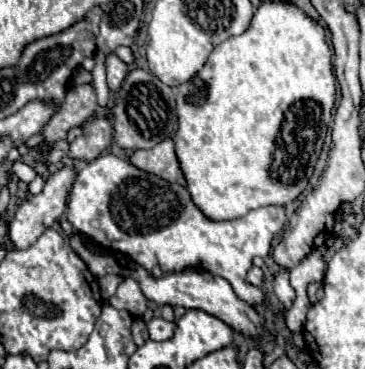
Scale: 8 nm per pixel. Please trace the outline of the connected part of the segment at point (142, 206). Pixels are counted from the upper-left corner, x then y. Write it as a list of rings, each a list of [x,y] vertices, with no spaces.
[[[113,154],[99,156],[97,160],[85,164],[73,182],[69,202],[67,202],[67,220],[75,226],[75,232],[89,238],[93,244],[121,252],[127,258],[133,258],[139,266],[145,266],[151,270],[153,262],[161,266],[163,272],[181,272],[185,268],[199,268],[207,270],[215,276],[225,278],[235,294],[245,300],[247,304],[253,304],[255,308],[265,308],[269,300],[265,300],[265,292],[247,284],[245,274],[251,268],[251,258],[255,256],[267,256],[271,250],[273,238],[283,230],[285,226],[285,208],[283,206],[261,206],[257,210],[251,210],[247,216],[227,222],[213,222],[207,220],[201,210],[195,208],[187,188],[181,184],[165,182],[163,178],[157,178],[153,174],[147,174],[135,166],[131,166],[127,160],[121,160]]]

